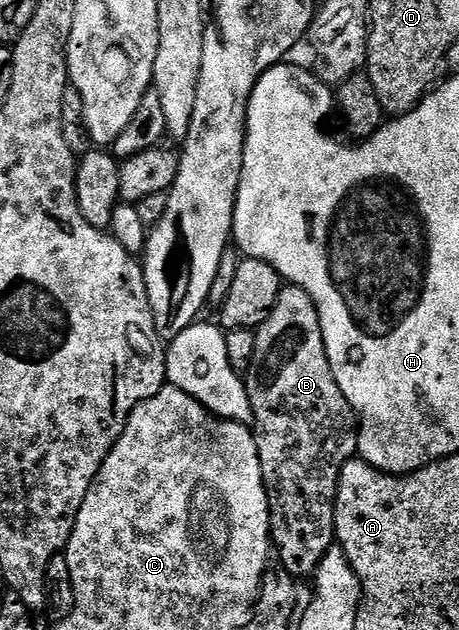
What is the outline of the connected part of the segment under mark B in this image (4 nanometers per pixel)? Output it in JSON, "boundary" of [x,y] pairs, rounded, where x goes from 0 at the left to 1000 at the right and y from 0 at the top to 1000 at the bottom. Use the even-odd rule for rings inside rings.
{"boundary":[[[617,452],[603,483],[560,519],[553,533],[553,563],[545,568],[545,589],[532,594],[532,605],[571,738],[571,760],[580,770],[580,792],[588,802],[593,867],[601,886],[614,890],[612,903],[643,919],[660,921],[691,906],[732,860],[728,786],[736,783],[745,740],[773,725],[780,713],[776,659],[723,597],[693,490],[662,457]]]}

